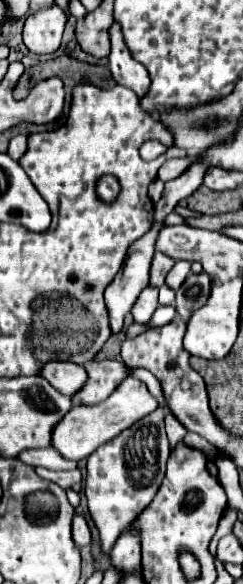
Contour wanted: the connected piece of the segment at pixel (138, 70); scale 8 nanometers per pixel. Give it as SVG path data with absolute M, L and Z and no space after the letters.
M113 23L111 27L111 55L109 55L109 69L111 69L111 75L113 79L135 91L137 97L145 97L147 91L149 91L149 73L147 69L137 63L135 59L131 59L131 53L123 41L123 35L121 35L121 27L117 23Z

